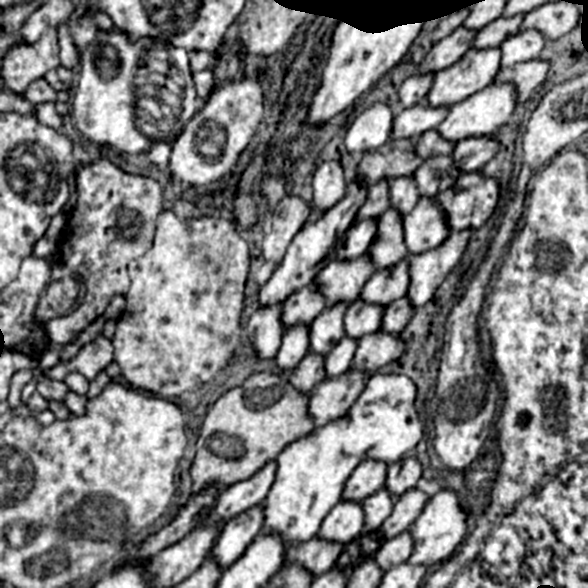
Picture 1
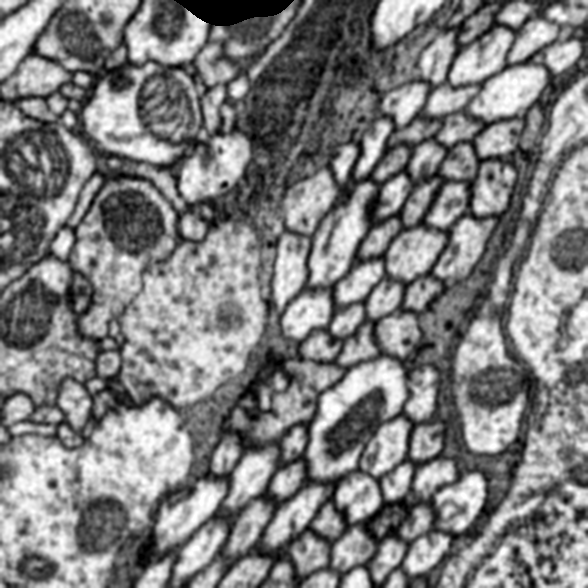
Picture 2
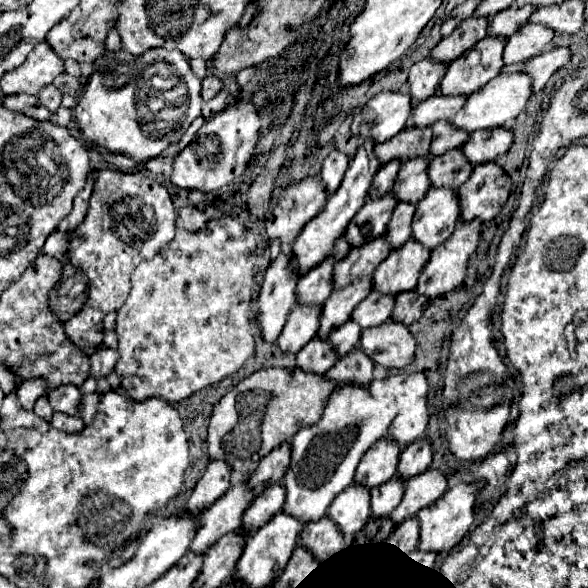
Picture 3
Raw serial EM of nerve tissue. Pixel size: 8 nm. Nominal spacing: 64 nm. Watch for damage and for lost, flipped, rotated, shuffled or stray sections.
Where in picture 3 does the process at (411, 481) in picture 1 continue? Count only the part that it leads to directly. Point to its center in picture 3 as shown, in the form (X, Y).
(415, 459)

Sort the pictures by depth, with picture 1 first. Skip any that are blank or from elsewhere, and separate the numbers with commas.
1, 3, 2

